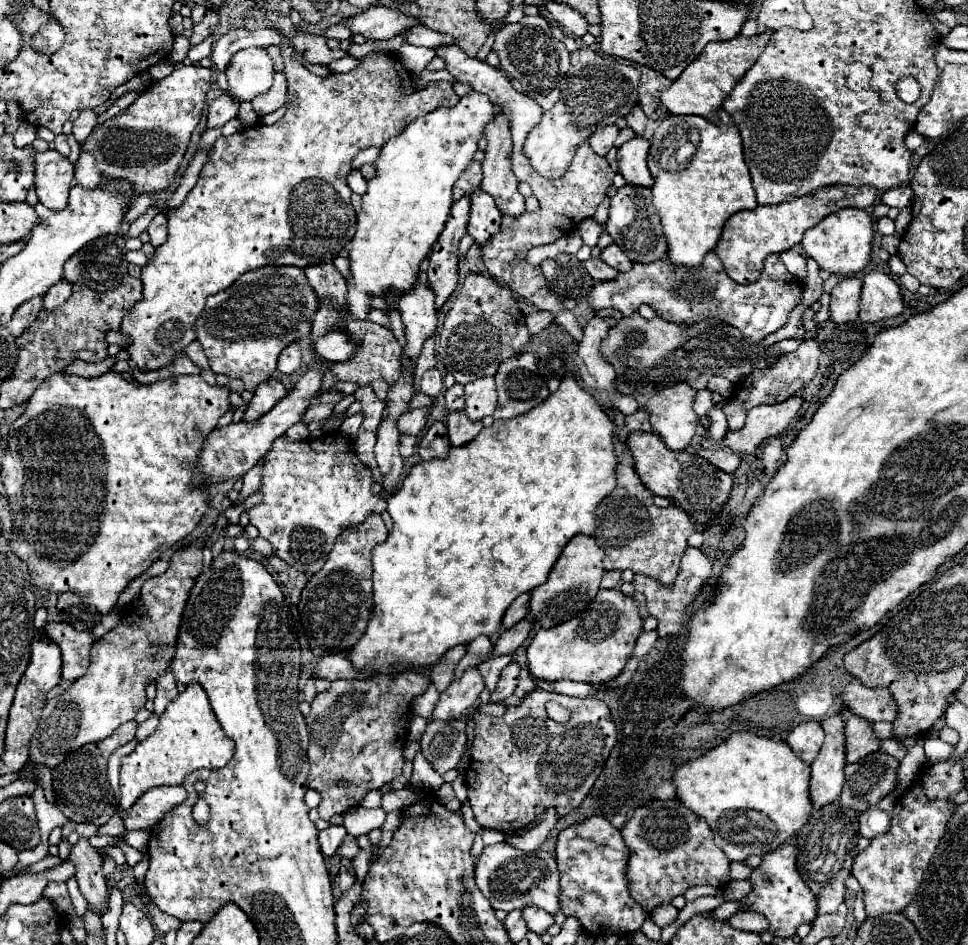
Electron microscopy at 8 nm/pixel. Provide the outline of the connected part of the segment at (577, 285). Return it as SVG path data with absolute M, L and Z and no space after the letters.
M558 255L556 259L546 259L540 267L550 291L556 291L560 297L582 301L594 287L594 279L574 255Z

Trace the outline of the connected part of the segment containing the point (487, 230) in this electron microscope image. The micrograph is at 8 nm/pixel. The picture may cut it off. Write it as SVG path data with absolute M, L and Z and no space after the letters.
M476 189L470 195L470 219L468 219L468 233L474 237L478 245L484 245L492 235L500 229L502 213L496 207L490 193Z

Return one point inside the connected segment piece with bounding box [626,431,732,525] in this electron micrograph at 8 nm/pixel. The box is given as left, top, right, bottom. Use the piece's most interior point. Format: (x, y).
(690, 480)

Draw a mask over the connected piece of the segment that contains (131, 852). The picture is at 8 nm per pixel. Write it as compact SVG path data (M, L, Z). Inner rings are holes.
M122 841L118 847L124 851L124 855L126 855L126 863L128 863L130 867L134 867L134 865L136 865L136 863L140 863L142 859L146 859L146 855L144 855L144 853L140 853L138 849L130 847L130 845L128 845L128 843L124 843L124 841Z

